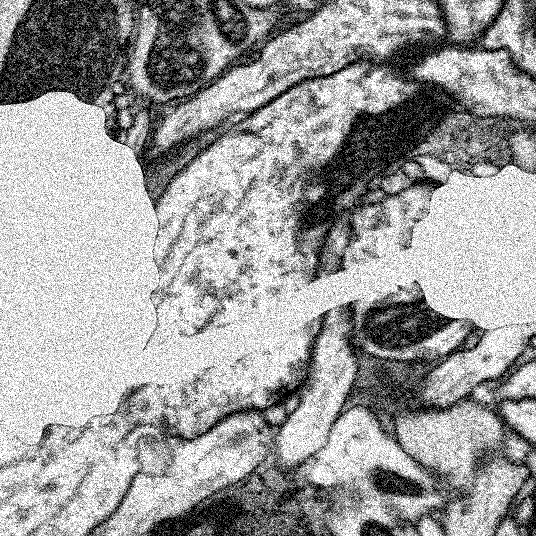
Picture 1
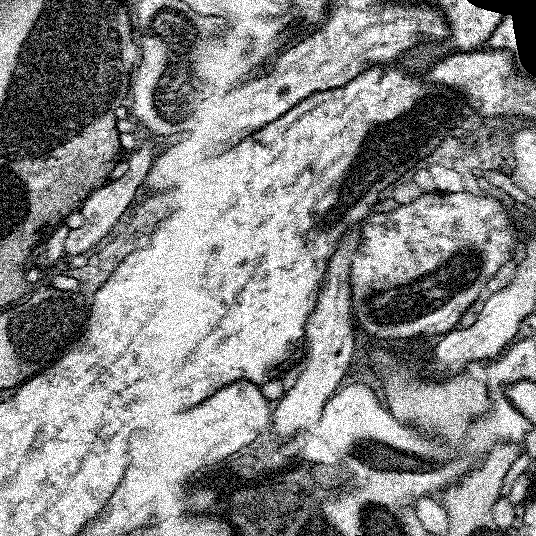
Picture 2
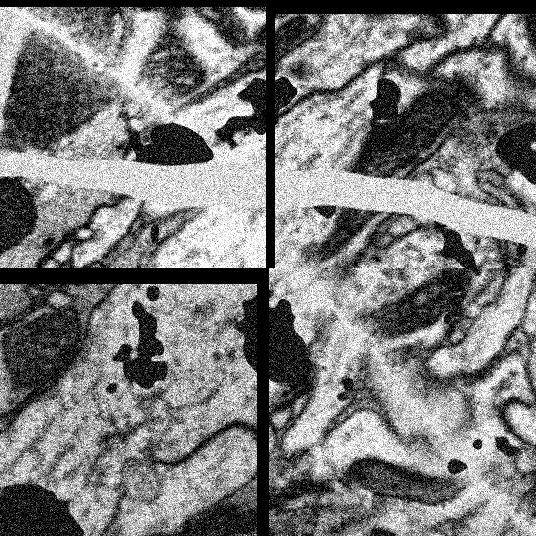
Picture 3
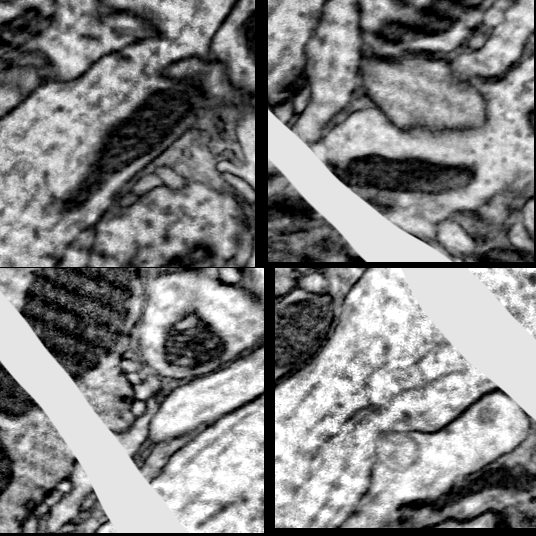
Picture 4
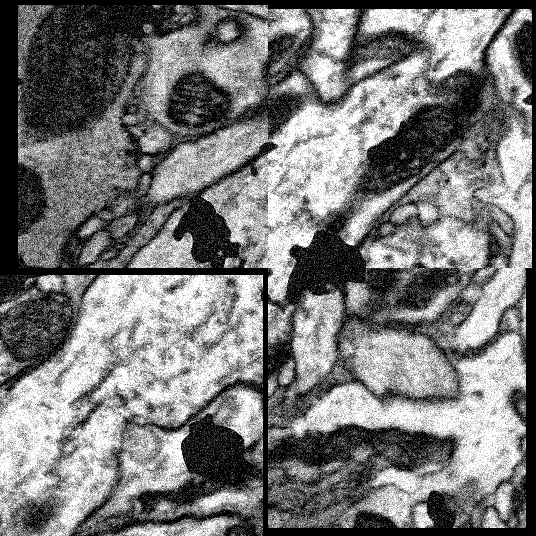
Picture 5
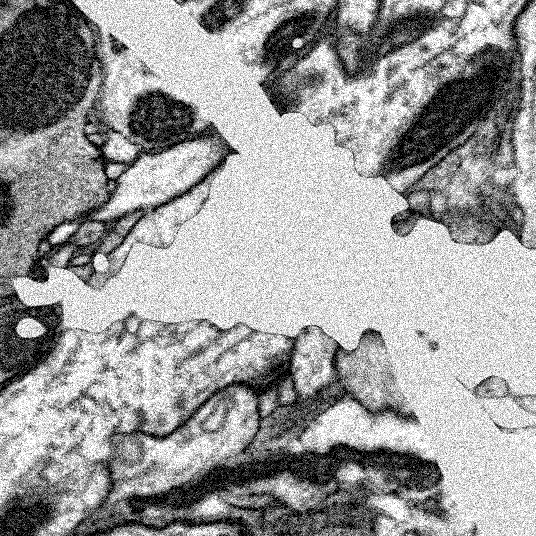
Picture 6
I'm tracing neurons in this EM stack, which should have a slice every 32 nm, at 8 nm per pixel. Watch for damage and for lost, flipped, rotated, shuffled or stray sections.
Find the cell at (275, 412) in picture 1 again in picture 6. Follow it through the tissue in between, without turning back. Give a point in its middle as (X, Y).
(269, 398)

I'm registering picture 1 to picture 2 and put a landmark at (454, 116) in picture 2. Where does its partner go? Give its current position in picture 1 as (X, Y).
(445, 112)

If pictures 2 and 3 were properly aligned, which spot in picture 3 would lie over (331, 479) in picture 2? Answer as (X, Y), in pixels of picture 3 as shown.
(336, 503)

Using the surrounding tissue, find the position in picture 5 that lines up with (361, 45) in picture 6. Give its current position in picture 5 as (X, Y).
(336, 70)

